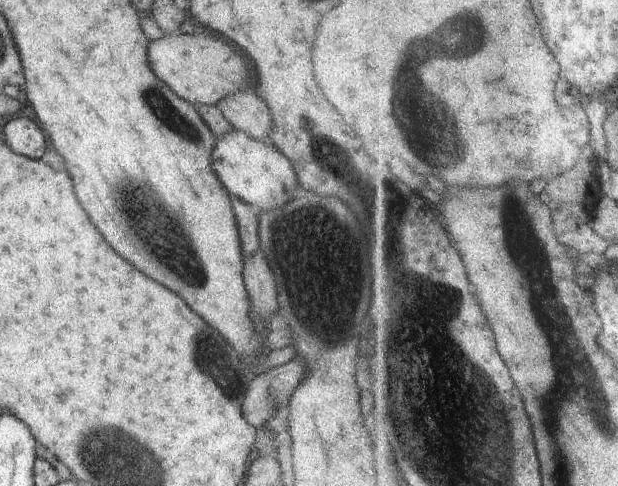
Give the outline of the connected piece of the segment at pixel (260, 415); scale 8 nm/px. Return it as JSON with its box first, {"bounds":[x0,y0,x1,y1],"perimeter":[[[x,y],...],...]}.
{"bounds":[243,358,306,429],"perimeter":[[[296,358],[296,360],[292,360],[284,364],[284,366],[272,368],[255,376],[250,382],[249,390],[243,403],[243,416],[248,420],[248,423],[252,424],[256,429],[262,426],[266,427],[268,422],[275,423],[277,421],[275,416],[279,417],[282,411],[287,408],[296,386],[302,383],[304,372],[306,372],[304,360]]]}

